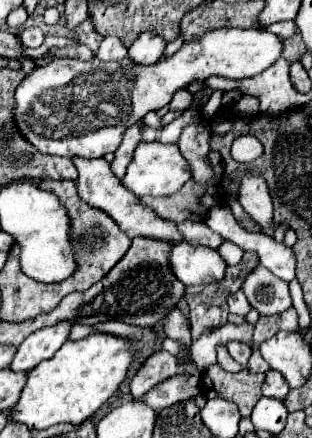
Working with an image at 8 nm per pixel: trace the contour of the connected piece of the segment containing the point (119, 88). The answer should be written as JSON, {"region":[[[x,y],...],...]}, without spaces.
{"region":[[[212,30],[196,42],[184,44],[174,56],[162,60],[158,66],[136,66],[130,58],[118,62],[82,62],[74,58],[58,58],[46,66],[38,66],[24,82],[16,88],[16,122],[24,138],[28,138],[42,154],[56,156],[82,156],[82,158],[100,158],[106,152],[114,152],[122,142],[122,132],[144,118],[146,112],[166,106],[172,94],[180,88],[186,88],[190,82],[204,82],[208,76],[224,76],[232,80],[242,80],[256,76],[270,68],[284,52],[284,42],[268,30]]]}

